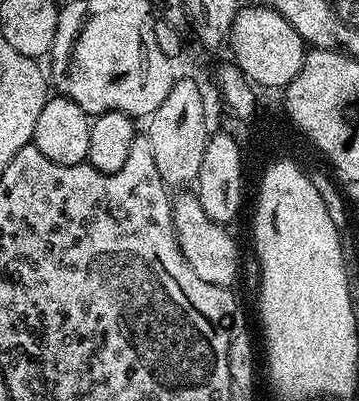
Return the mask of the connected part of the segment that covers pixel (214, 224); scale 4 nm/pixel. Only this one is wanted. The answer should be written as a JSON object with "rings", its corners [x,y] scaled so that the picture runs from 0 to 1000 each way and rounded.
{"rings":[[[507,479],[482,496],[485,586],[496,601],[513,648],[524,648],[524,668],[557,688],[557,698],[579,698],[579,708],[649,716],[663,693],[663,613],[621,556],[591,549],[568,519],[557,519],[549,481]]]}

